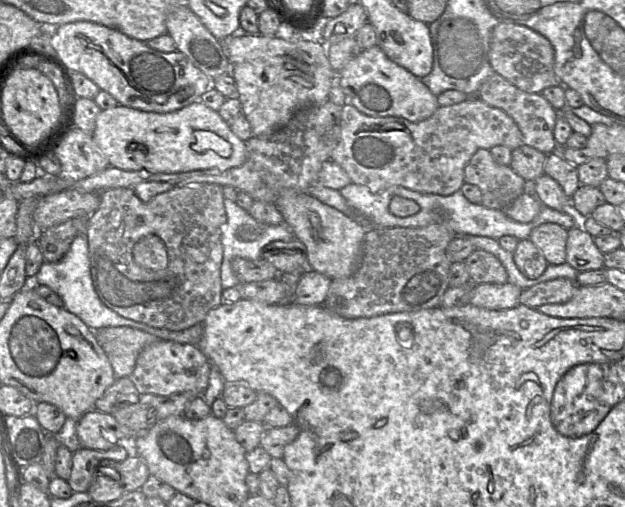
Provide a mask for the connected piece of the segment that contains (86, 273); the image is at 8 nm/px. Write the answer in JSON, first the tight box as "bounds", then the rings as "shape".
{"bounds":[36,234,203,345],"shape":[[[78,234],[71,243],[71,246],[65,256],[59,262],[44,262],[37,273],[36,278],[38,284],[46,285],[54,290],[63,299],[64,308],[76,315],[91,329],[112,326],[128,326],[152,333],[161,339],[192,345],[197,345],[203,336],[203,323],[197,323],[185,330],[169,331],[167,329],[154,328],[141,322],[124,318],[105,306],[93,286],[90,271],[87,234]]]}

